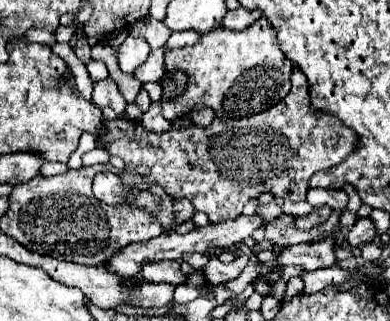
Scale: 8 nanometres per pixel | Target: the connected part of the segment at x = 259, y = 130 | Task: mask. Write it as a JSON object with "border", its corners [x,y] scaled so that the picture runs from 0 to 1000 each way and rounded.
{"border":[[[756,209],[746,234],[746,283],[705,333],[679,352],[618,371],[551,371],[536,396],[459,396],[413,414],[377,408],[362,383],[331,371],[269,377],[269,421],[254,433],[254,458],[279,483],[305,483],[321,502],[321,526],[382,558],[397,576],[413,576],[438,614],[490,620],[505,657],[536,670],[541,695],[572,695],[618,670],[618,651],[644,614],[664,614],[674,595],[695,595],[705,614],[731,626],[782,626],[787,564],[808,533],[849,526],[869,514],[890,483],[915,470],[921,421],[844,352],[813,346],[797,333],[792,252],[782,227]]]}

